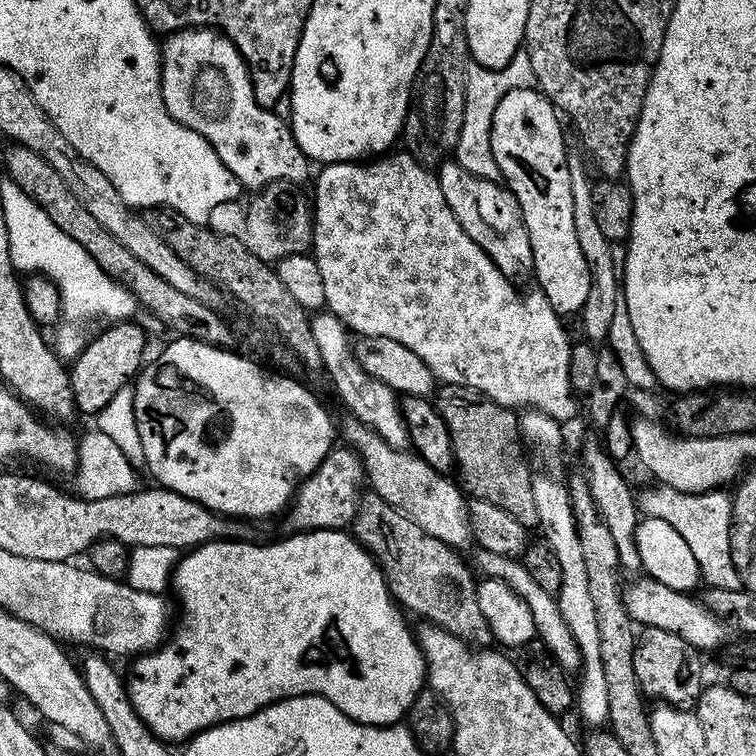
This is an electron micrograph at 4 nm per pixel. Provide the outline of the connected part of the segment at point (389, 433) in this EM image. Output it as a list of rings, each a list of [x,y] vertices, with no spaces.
[[[320,310],[311,317],[312,337],[320,351],[320,361],[323,364],[323,371],[328,372],[332,379],[332,384],[336,387],[336,392],[340,395],[345,406],[349,408],[351,415],[357,420],[361,420],[367,428],[373,428],[388,444],[404,446],[409,443],[408,427],[404,421],[404,415],[400,412],[400,400],[397,393],[392,391],[386,382],[380,382],[358,362],[354,351],[353,341],[348,341],[350,337],[349,329],[345,328],[332,312]]]

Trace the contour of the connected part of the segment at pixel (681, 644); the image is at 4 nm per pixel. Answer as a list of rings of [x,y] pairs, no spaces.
[[[645,627],[634,650],[634,674],[645,697],[674,708],[688,708],[700,699],[705,687],[704,664],[700,661],[702,652],[690,642],[684,641],[678,633],[669,630]]]

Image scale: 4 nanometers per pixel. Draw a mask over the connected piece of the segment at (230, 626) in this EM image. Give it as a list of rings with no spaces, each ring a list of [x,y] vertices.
[[[323,528],[313,532],[298,532],[288,534],[281,544],[247,544],[244,538],[209,540],[206,544],[185,551],[177,559],[170,584],[172,588],[176,587],[176,596],[180,599],[184,617],[177,624],[175,621],[170,638],[165,639],[160,647],[137,655],[133,659],[136,661],[132,664],[132,677],[127,677],[126,680],[128,696],[132,700],[132,705],[136,707],[136,713],[140,715],[144,725],[162,741],[187,742],[197,732],[205,732],[215,724],[241,720],[291,696],[321,696],[334,702],[334,706],[338,706],[338,710],[342,710],[342,714],[346,714],[351,720],[386,728],[399,725],[412,709],[418,694],[425,691],[426,669],[420,643],[416,641],[413,629],[408,629],[408,624],[404,621],[405,613],[400,605],[392,599],[392,593],[388,591],[388,584],[384,580],[384,571],[380,569],[376,559],[357,542],[351,531]]]

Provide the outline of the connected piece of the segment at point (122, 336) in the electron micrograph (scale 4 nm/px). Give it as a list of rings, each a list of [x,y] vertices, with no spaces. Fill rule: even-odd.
[[[128,318],[114,322],[105,332],[85,343],[79,356],[70,364],[72,393],[77,413],[85,412],[89,418],[95,417],[118,394],[118,390],[129,387],[142,367],[144,356],[144,332]]]

